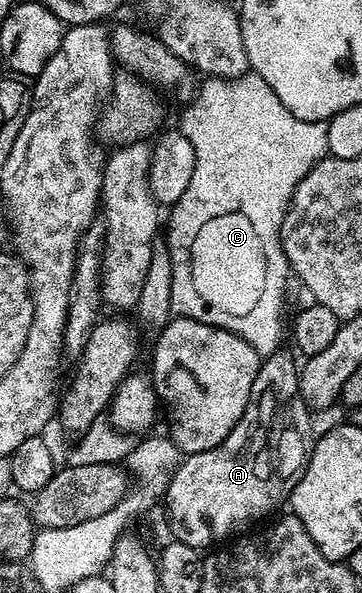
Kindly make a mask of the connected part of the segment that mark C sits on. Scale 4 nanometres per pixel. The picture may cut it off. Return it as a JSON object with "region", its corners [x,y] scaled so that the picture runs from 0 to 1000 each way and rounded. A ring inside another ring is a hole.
{"region":[[[680,121],[660,132],[575,130],[572,140],[552,143],[539,153],[539,164],[514,174],[506,194],[489,206],[489,216],[533,243],[533,256],[544,261],[544,278],[533,283],[533,298],[522,304],[522,317],[470,349],[456,368],[456,400],[464,411],[467,435],[475,440],[475,513],[472,521],[492,535],[530,536],[555,546],[597,550],[613,556],[644,560],[685,577],[721,600],[762,595],[773,589],[771,575],[787,570],[787,536],[782,543],[782,487],[798,470],[798,450],[793,433],[776,411],[776,378],[793,356],[793,346],[804,341],[809,324],[831,304],[884,273],[906,265],[909,234],[903,206],[856,206],[854,202],[820,202],[776,169],[765,169],[765,155],[721,135],[721,128],[702,121]]]}

